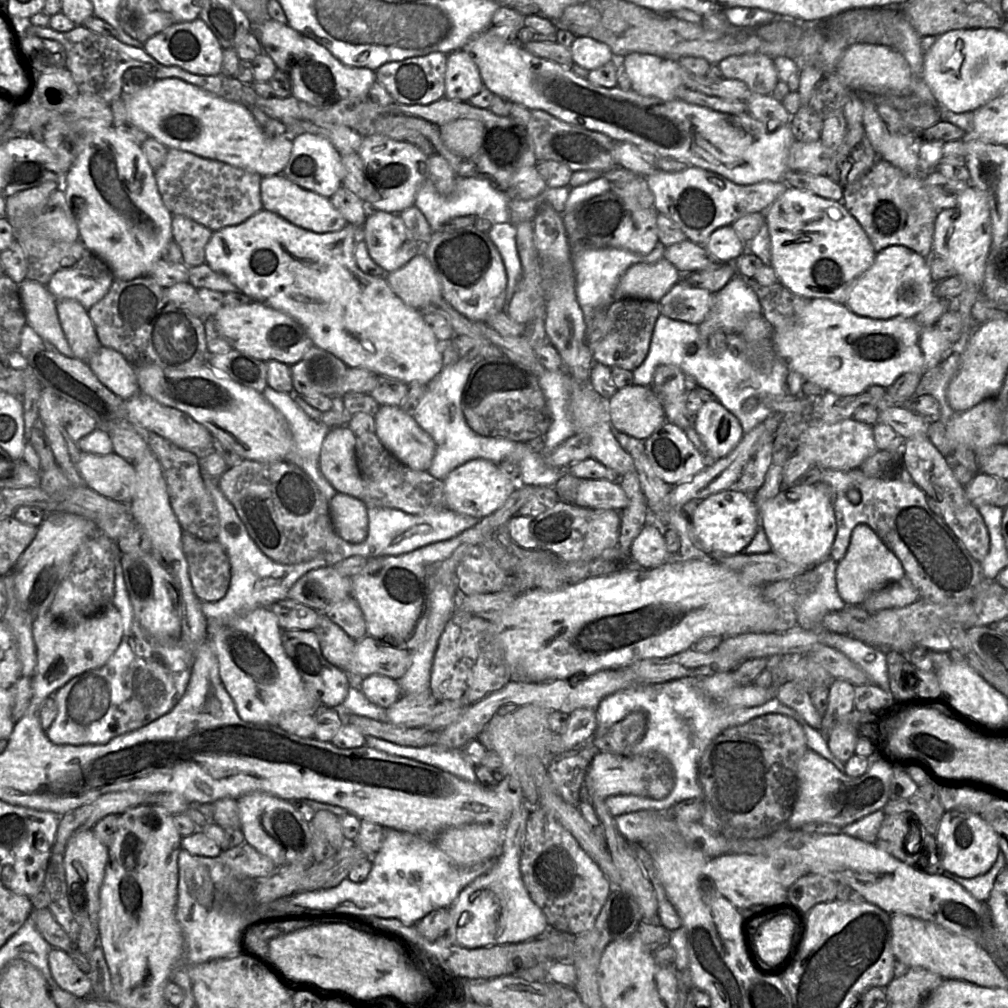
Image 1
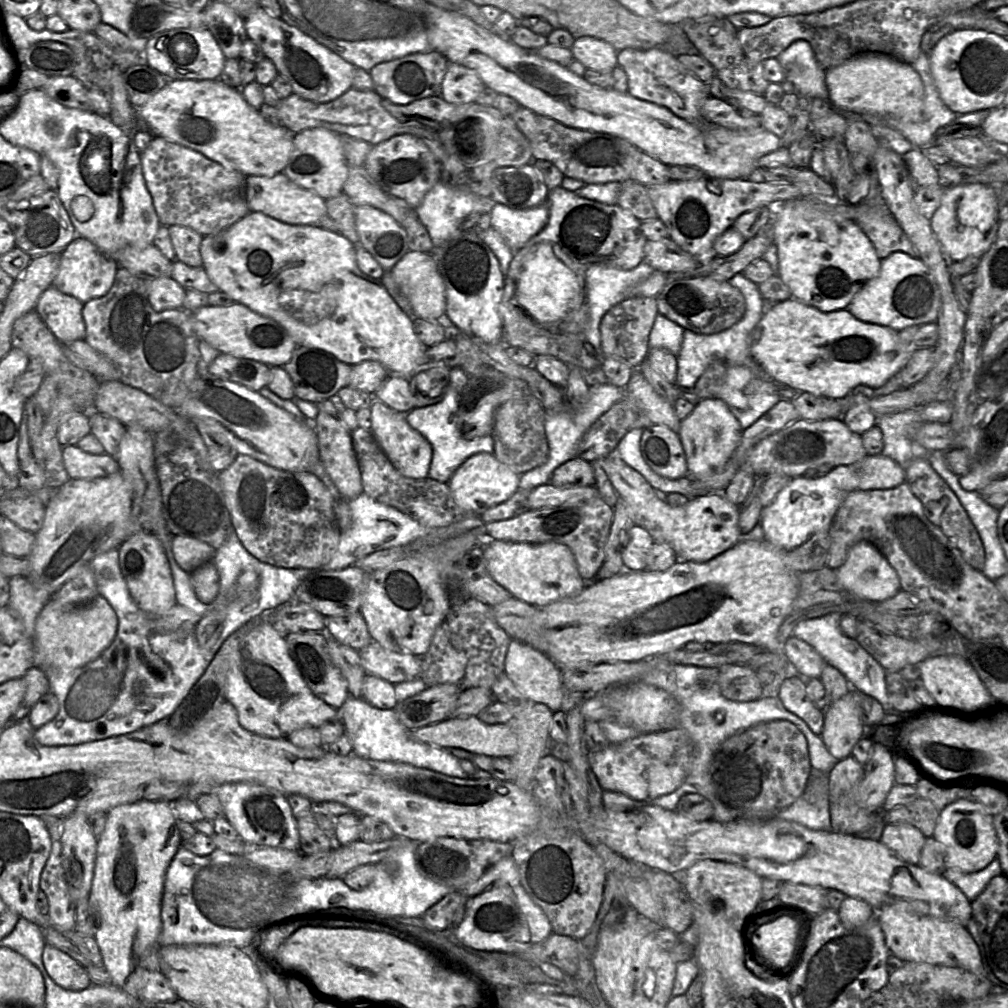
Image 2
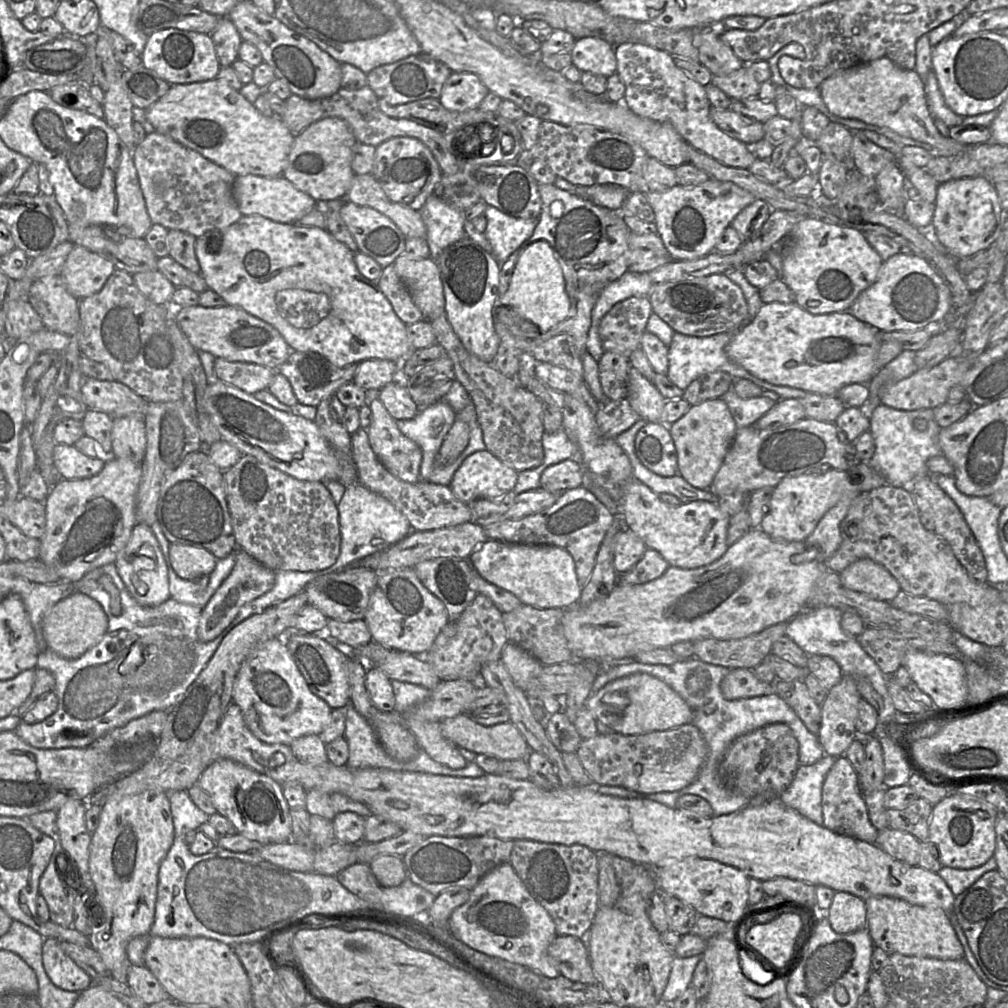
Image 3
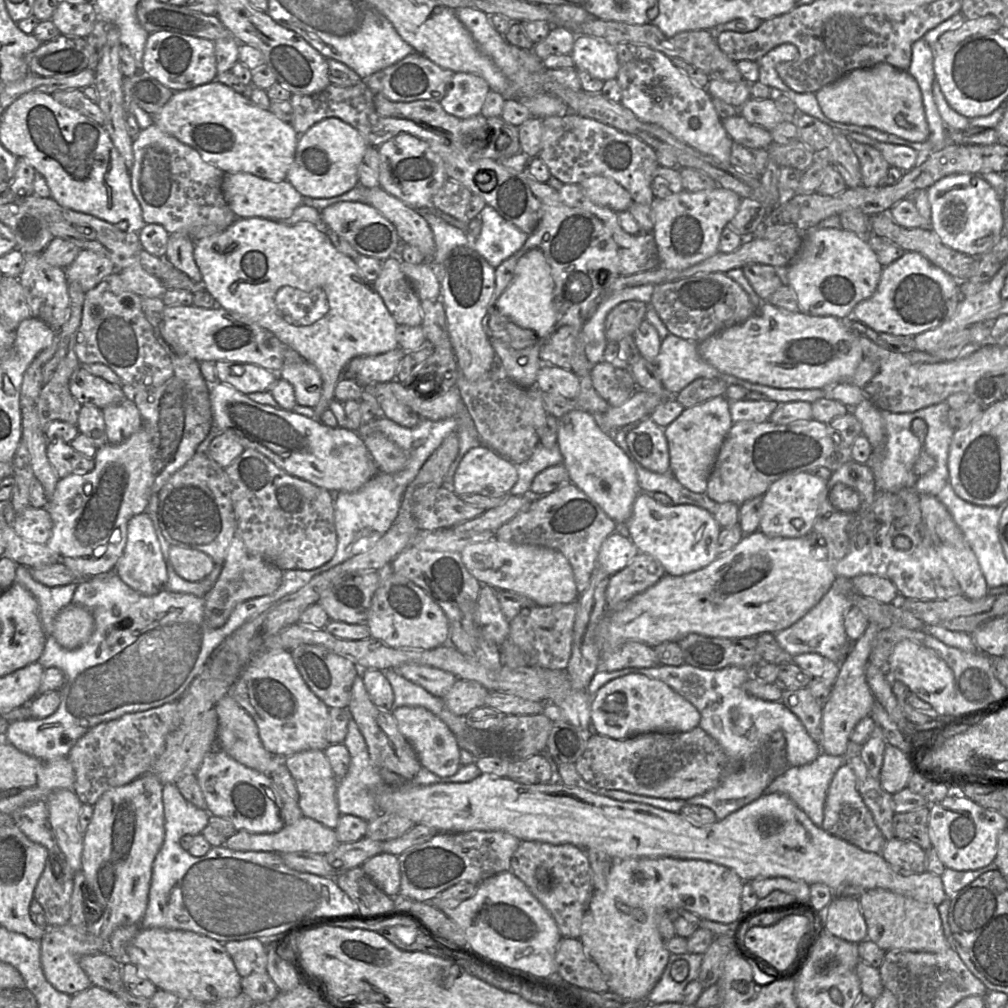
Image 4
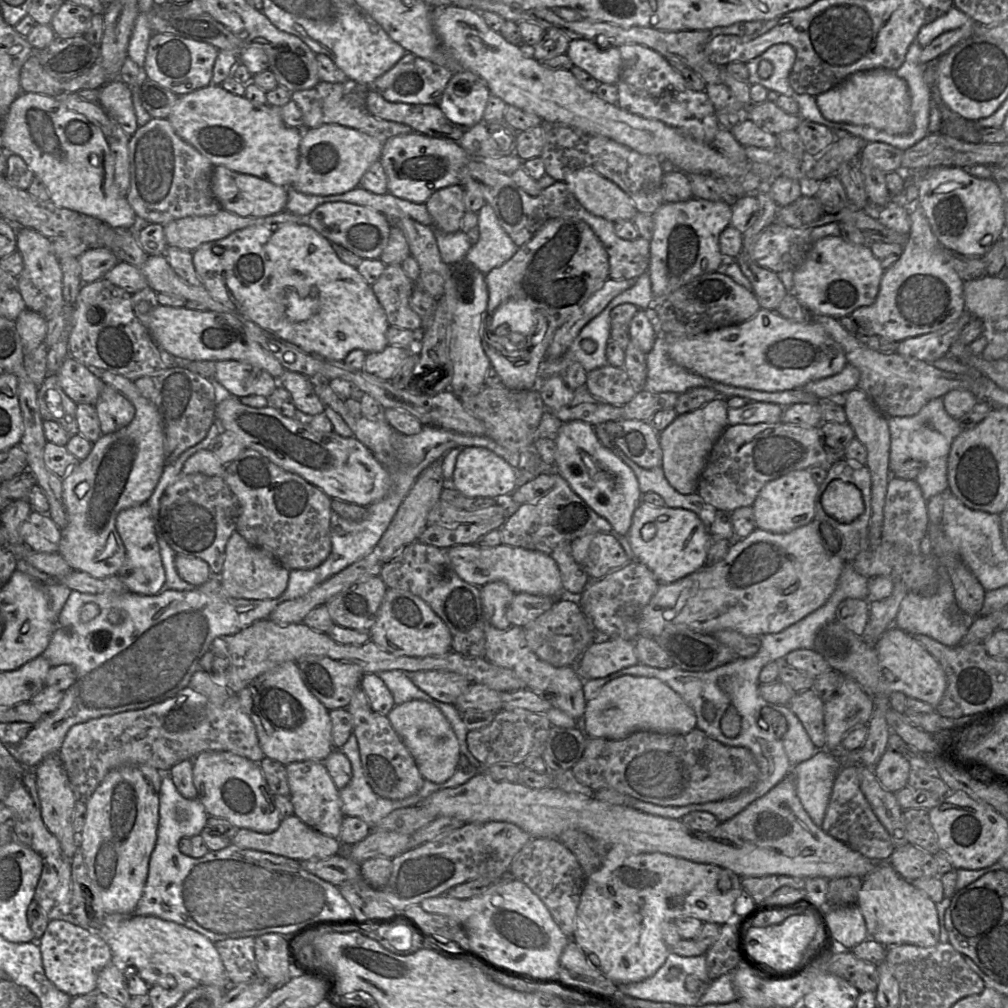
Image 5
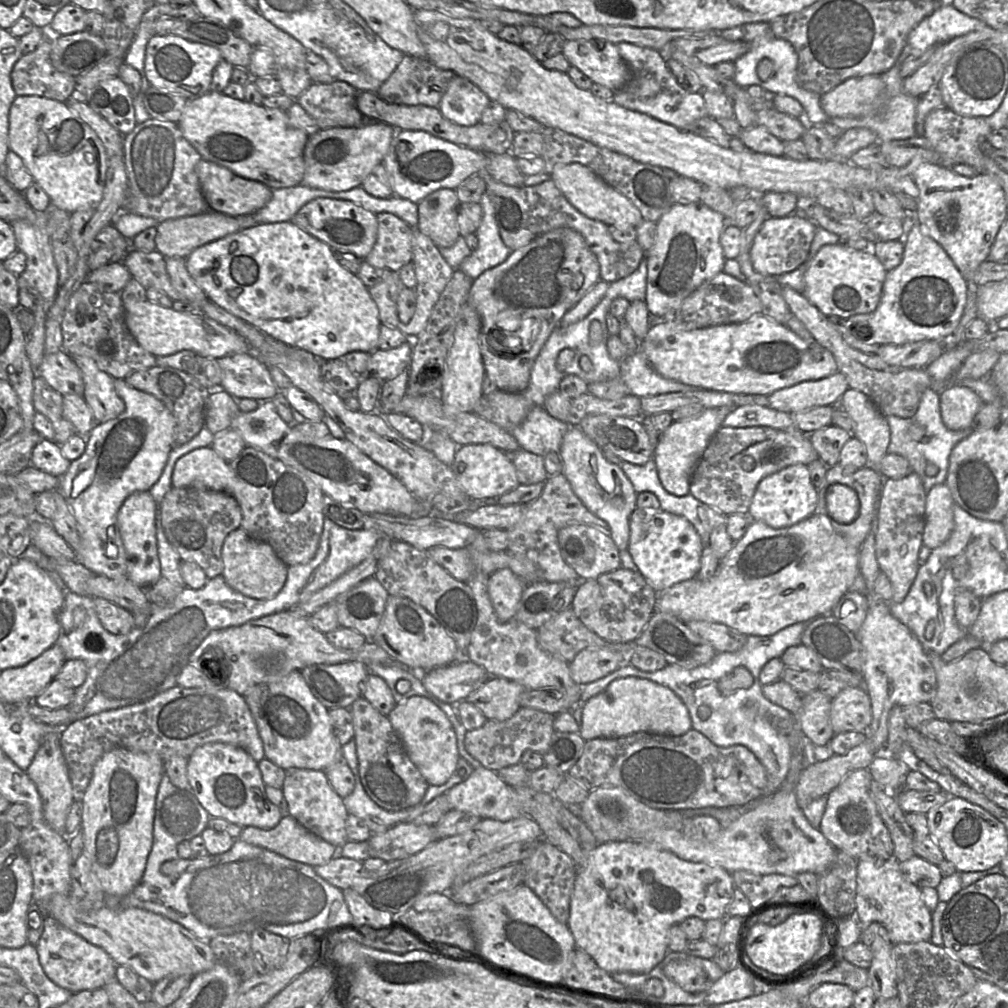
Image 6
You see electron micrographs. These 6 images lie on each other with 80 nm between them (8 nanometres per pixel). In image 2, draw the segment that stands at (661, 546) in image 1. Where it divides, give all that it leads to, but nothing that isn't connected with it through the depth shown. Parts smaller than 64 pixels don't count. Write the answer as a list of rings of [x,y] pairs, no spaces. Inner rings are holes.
[[[634,526],[630,530],[629,542],[622,552],[624,570],[645,570],[648,555],[654,544],[656,543],[646,529]]]

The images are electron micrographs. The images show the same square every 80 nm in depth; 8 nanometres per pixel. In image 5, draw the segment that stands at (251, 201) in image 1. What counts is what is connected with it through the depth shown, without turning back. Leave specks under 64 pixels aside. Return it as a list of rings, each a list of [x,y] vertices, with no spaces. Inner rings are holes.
[[[152,118],[130,136],[130,187],[127,200],[136,215],[149,223],[166,225],[187,216],[207,216],[221,206],[211,192],[214,165],[182,139],[167,118]]]

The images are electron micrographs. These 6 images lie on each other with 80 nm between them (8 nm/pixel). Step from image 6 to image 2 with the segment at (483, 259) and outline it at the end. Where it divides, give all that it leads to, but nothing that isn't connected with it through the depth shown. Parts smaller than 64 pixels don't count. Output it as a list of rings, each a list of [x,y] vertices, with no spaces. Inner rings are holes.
[[[546,203],[523,210],[495,204],[489,215],[491,227],[502,235],[513,251],[516,251],[544,228],[549,210]]]

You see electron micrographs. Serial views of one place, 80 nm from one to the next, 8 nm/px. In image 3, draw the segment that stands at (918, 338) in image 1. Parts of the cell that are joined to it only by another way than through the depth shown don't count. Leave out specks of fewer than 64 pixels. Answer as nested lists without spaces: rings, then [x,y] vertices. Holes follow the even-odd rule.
[[[762,304],[755,318],[737,330],[726,347],[727,356],[753,376],[777,386],[803,390],[807,393],[835,396],[844,386],[868,384],[877,374],[876,358],[881,346],[878,330],[849,312],[813,315],[791,304]]]

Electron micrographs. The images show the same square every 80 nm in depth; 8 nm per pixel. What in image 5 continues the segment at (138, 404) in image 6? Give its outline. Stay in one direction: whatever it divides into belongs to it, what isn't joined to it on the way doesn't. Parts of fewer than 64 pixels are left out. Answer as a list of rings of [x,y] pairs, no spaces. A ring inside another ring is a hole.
[[[106,370],[95,372],[105,385],[122,393],[133,404],[135,415],[127,426],[110,434],[102,434],[96,442],[92,443],[89,455],[79,460],[62,478],[68,522],[61,530],[57,553],[67,561],[73,570],[86,572],[93,577],[105,578],[117,575],[125,560],[125,547],[116,529],[118,514],[124,509],[148,502],[167,463],[162,421],[156,406],[139,392],[131,380]]]

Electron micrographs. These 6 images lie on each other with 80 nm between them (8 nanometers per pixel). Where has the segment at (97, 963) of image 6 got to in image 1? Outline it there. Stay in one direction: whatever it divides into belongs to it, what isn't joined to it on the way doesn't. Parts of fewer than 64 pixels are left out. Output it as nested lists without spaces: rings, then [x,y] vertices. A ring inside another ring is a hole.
[[[52,948],[48,954],[48,964],[52,978],[63,990],[78,998],[91,993],[91,981],[69,956],[61,949]]]

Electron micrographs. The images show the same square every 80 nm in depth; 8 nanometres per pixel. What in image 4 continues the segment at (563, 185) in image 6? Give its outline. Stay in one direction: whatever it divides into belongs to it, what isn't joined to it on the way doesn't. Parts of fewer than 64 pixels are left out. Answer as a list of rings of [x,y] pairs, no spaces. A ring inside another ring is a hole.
[[[591,176],[584,179],[580,186],[594,204],[617,213],[627,211],[633,202],[630,193],[608,177]]]

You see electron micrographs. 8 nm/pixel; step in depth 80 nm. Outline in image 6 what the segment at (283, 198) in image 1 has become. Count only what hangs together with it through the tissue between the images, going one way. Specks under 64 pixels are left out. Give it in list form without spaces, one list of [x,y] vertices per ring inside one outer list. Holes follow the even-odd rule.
[[[201,159],[196,165],[200,187],[211,210],[230,216],[251,215],[263,208],[271,199],[273,190],[265,184],[237,175],[227,167]]]

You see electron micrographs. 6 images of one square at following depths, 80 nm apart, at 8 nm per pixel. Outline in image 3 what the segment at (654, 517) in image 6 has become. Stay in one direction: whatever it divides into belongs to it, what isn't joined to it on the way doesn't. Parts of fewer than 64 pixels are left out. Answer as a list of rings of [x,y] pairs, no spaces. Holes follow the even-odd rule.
[[[631,478],[621,488],[619,515],[622,516],[624,527],[630,529],[643,540],[647,549],[657,551],[670,566],[681,569],[695,569],[709,565],[729,548],[727,529],[731,517],[720,510],[718,504],[707,501],[693,501],[679,506],[665,504],[658,494],[642,482]]]

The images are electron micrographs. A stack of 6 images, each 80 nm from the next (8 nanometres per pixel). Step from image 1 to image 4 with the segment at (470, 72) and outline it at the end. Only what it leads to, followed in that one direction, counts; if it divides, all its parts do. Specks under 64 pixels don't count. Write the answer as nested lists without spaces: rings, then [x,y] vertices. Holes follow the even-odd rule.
[[[456,72],[447,84],[440,103],[447,113],[467,119],[481,113],[490,91],[489,84],[482,77],[467,72]]]

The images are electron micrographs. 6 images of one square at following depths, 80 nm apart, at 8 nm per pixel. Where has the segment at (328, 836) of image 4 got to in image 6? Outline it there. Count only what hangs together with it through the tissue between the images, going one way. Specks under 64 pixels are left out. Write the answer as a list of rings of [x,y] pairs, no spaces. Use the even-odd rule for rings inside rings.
[[[284,815],[272,829],[244,827],[238,839],[312,867],[328,863],[338,855],[339,849],[304,828],[290,815]]]

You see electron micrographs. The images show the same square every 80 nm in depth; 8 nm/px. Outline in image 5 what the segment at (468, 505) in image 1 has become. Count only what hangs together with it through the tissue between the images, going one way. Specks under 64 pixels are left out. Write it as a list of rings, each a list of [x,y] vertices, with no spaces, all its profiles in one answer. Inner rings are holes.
[[[465,447],[457,457],[452,487],[467,497],[504,498],[516,489],[517,471],[505,459],[483,447]]]

